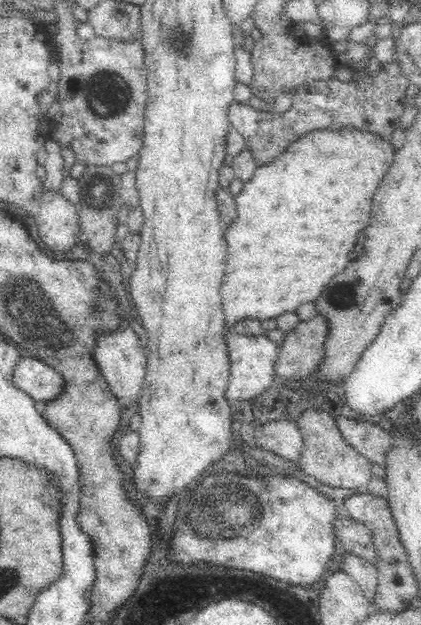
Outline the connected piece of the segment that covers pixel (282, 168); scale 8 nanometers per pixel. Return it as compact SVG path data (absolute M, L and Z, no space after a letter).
M338 123L338 127L312 127L298 139L294 139L288 147L275 157L270 163L258 166L255 174L248 183L243 184L243 190L235 197L237 203L236 221L230 231L225 232L227 241L227 258L225 273L222 278L222 285L219 292L222 296L223 308L227 319L228 327L238 319L244 317L255 317L260 320L277 318L282 313L296 312L301 303L315 301L320 297L322 290L328 282L338 274L341 274L350 262L350 256L354 253L356 239L360 235L360 230L366 229L372 219L373 197L380 185L380 181L386 169L394 161L396 147L392 145L390 136L381 135L381 132L372 131L368 127L354 127L352 123Z

